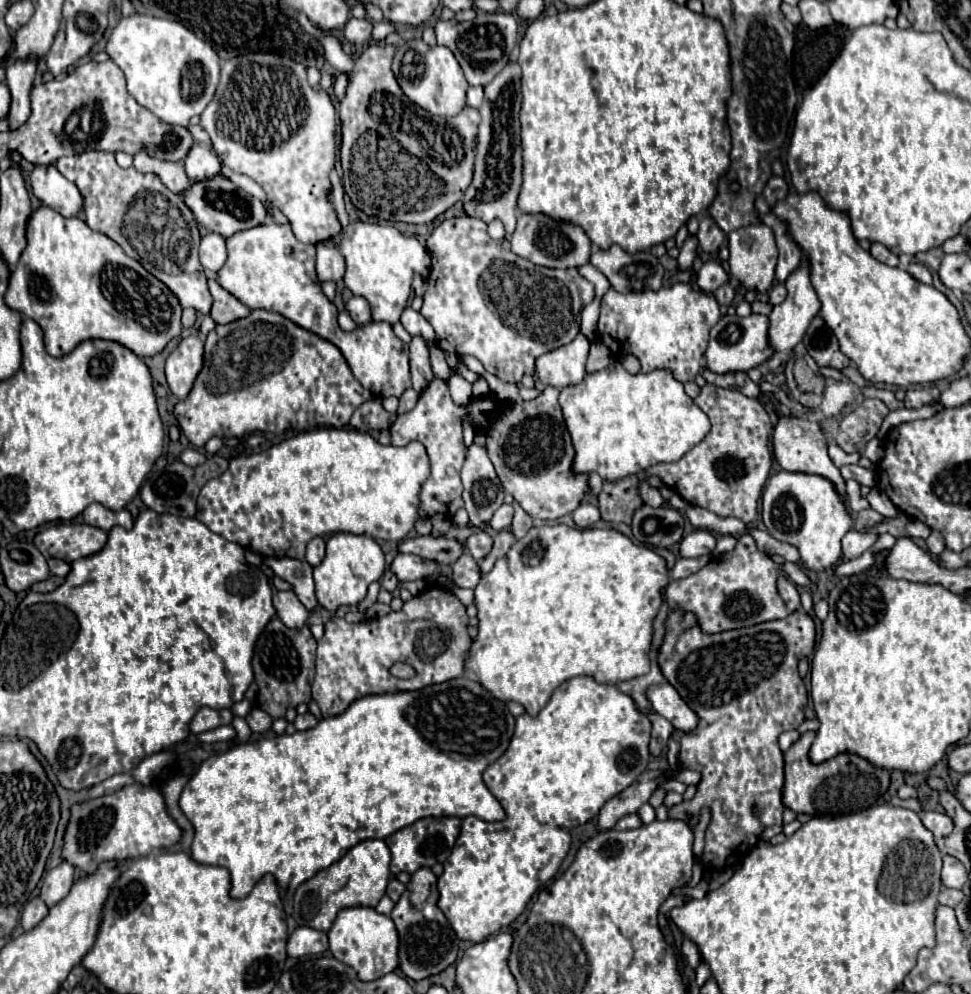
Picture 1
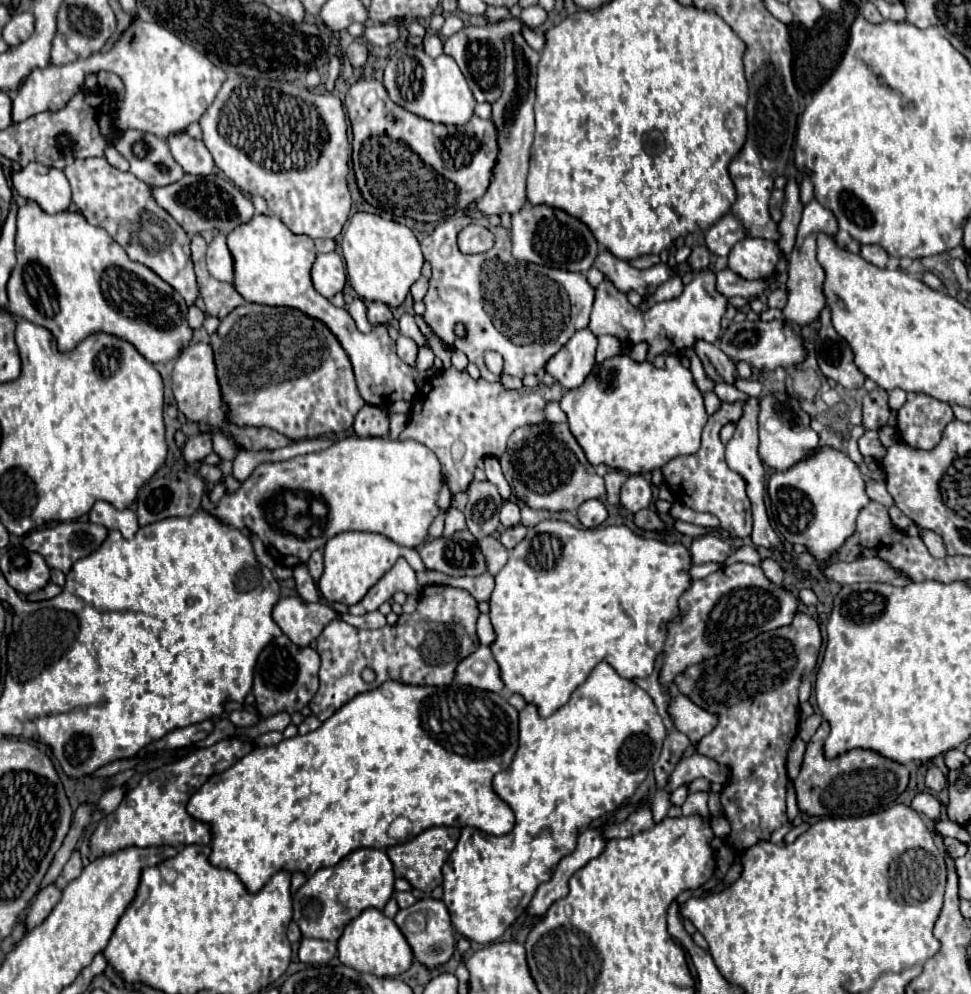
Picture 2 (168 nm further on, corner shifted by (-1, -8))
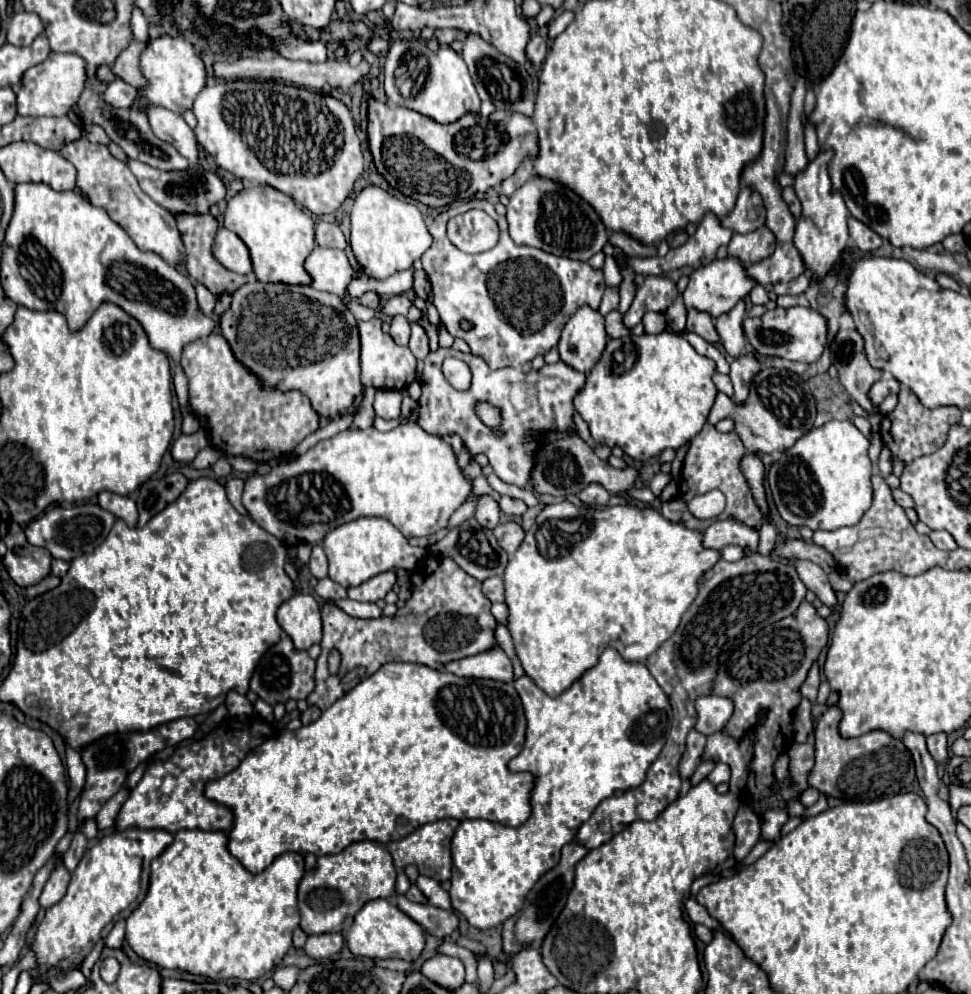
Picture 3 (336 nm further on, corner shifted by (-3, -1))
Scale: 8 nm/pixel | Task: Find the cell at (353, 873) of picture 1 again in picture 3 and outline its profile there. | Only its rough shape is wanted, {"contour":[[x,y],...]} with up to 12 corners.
{"contour":[[363,840],[299,882],[305,934],[343,932],[395,896],[391,854]]}

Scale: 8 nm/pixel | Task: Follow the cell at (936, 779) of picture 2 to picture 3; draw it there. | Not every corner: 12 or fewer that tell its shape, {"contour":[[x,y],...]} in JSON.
{"contour":[[947,734],[927,736],[927,748],[937,762],[947,760]]}

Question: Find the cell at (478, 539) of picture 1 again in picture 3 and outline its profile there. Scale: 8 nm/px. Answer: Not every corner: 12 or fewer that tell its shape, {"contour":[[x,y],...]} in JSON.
{"contour":[[515,520],[499,524],[495,532],[507,554],[521,546],[525,530]]}

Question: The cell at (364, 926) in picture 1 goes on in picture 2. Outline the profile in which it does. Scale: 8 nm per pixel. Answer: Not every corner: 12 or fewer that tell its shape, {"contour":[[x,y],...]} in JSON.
{"contour":[[365,909],[337,941],[343,965],[397,977],[413,953],[393,919]]}

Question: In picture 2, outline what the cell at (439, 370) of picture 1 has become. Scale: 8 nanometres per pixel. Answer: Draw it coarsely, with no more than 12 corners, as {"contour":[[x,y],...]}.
{"contour":[[421,347],[417,371],[433,369],[433,351]]}

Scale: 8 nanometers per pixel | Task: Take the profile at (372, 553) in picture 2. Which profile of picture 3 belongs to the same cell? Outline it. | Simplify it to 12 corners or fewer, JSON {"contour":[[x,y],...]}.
{"contour":[[385,518],[329,530],[329,578],[345,588],[427,552]]}

